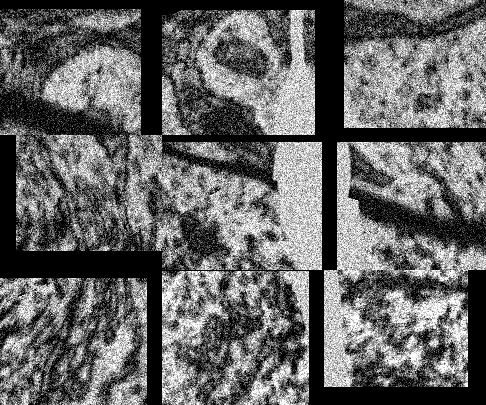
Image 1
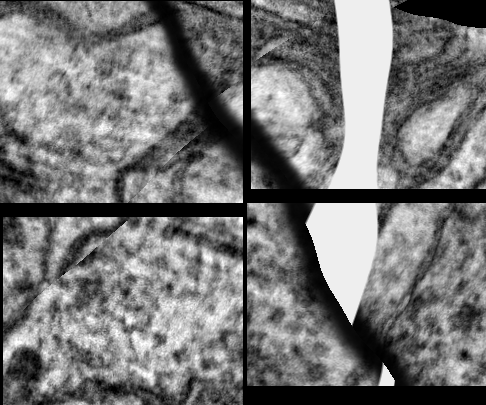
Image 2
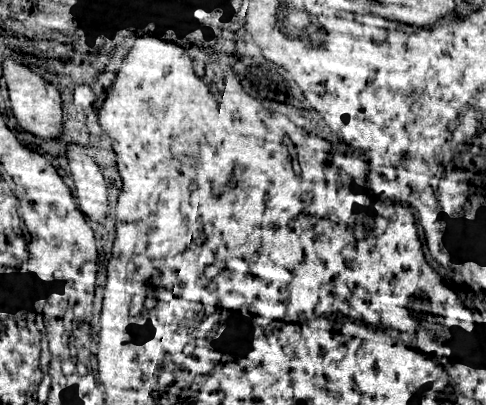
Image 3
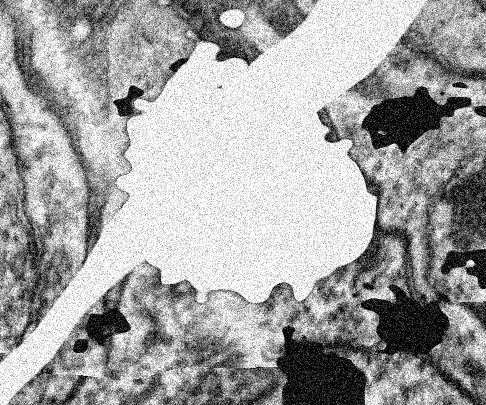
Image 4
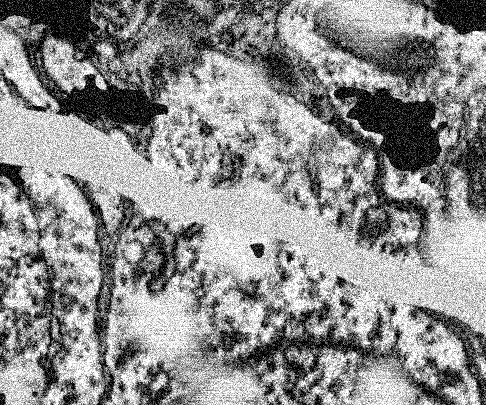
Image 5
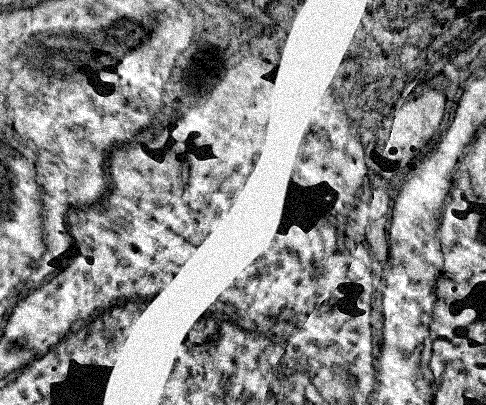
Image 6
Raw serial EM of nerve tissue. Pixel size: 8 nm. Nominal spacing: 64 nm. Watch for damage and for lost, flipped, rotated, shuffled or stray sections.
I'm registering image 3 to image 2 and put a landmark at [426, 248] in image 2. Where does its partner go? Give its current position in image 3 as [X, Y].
[27, 217]

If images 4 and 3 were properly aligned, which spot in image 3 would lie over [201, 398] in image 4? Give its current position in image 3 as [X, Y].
[159, 379]

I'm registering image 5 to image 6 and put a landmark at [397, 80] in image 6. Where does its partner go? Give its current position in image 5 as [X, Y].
[117, 75]

